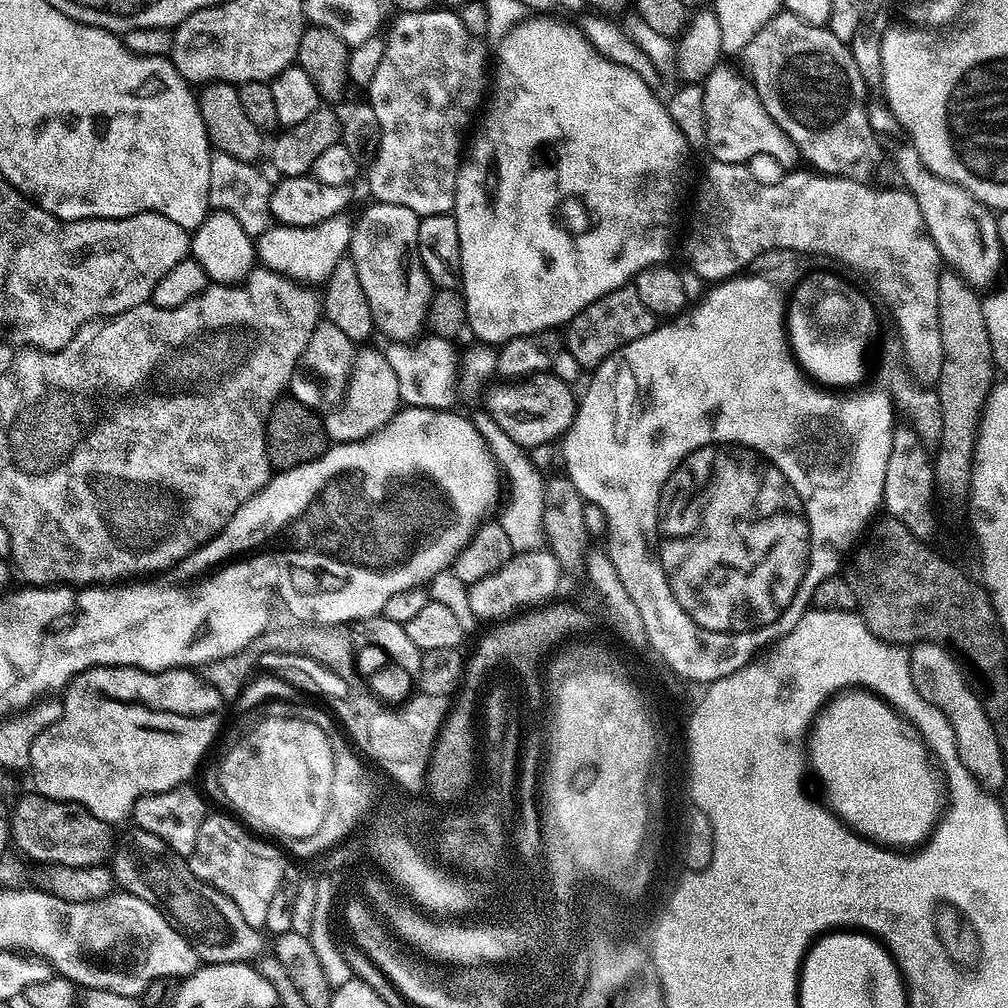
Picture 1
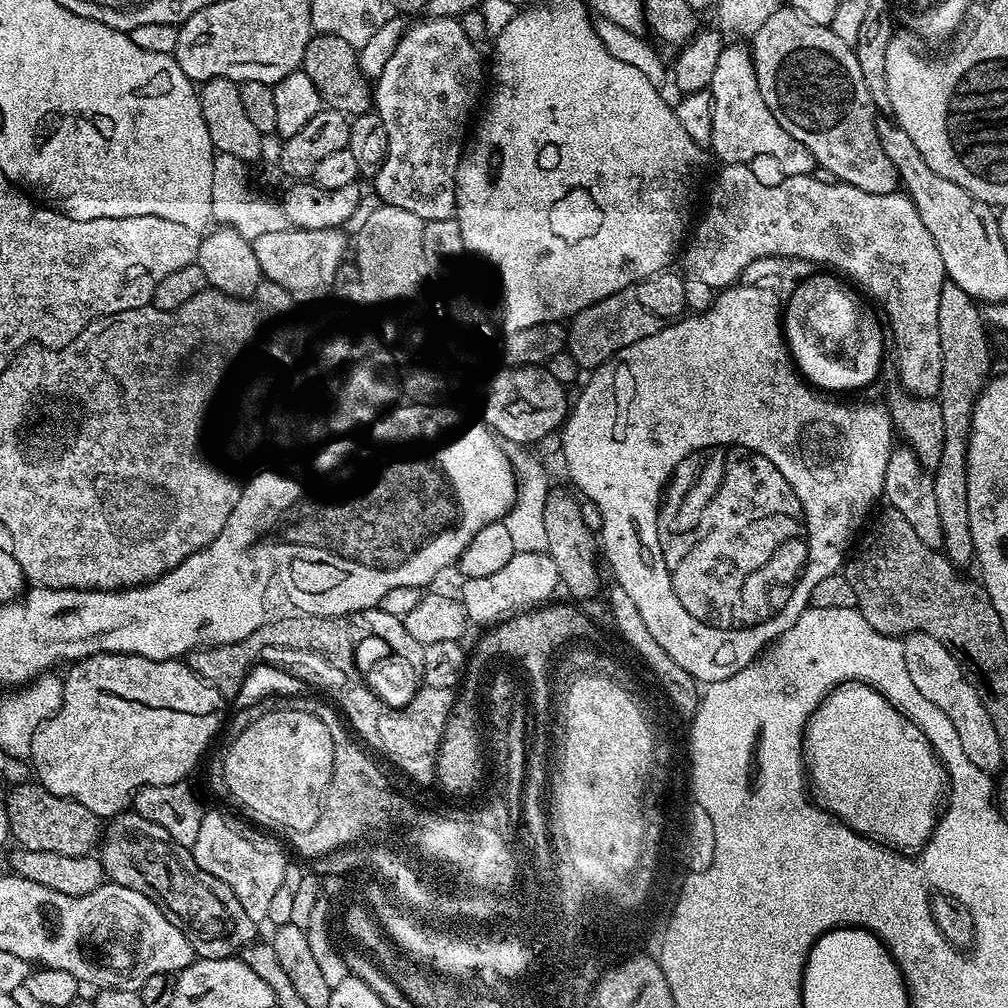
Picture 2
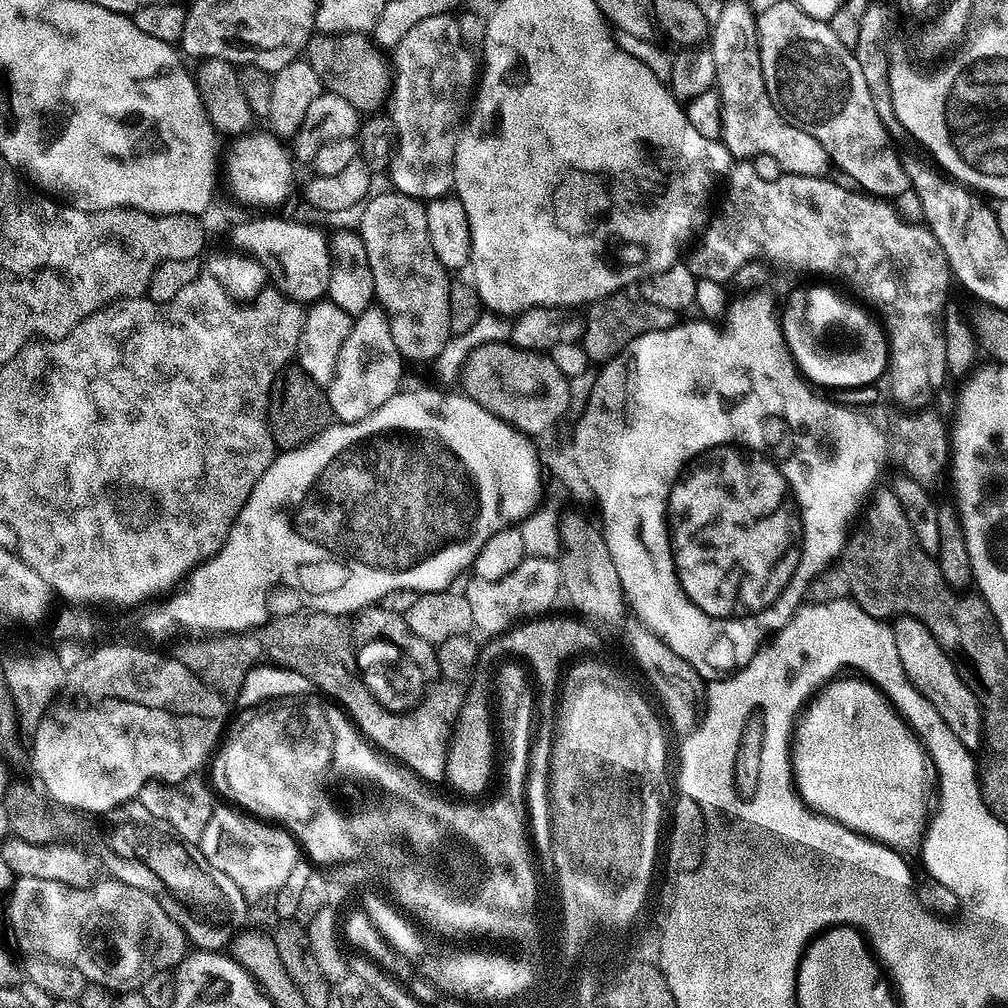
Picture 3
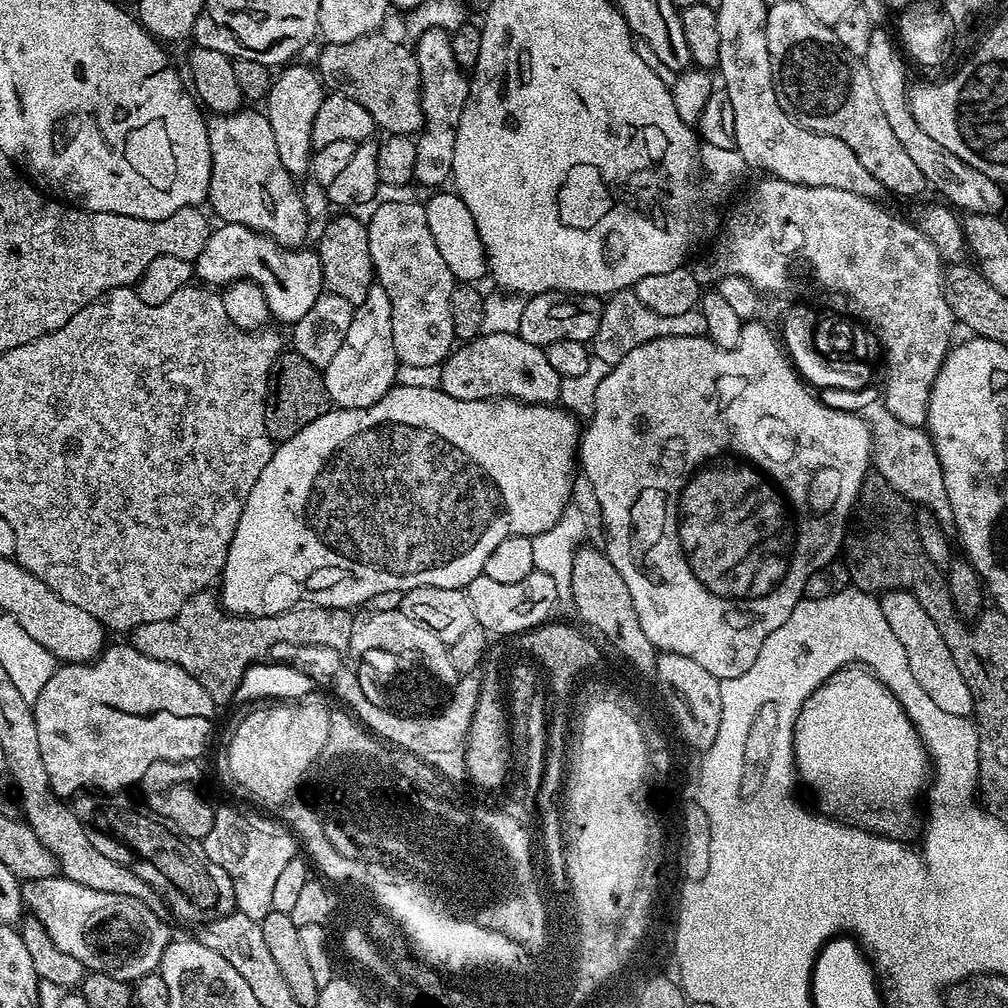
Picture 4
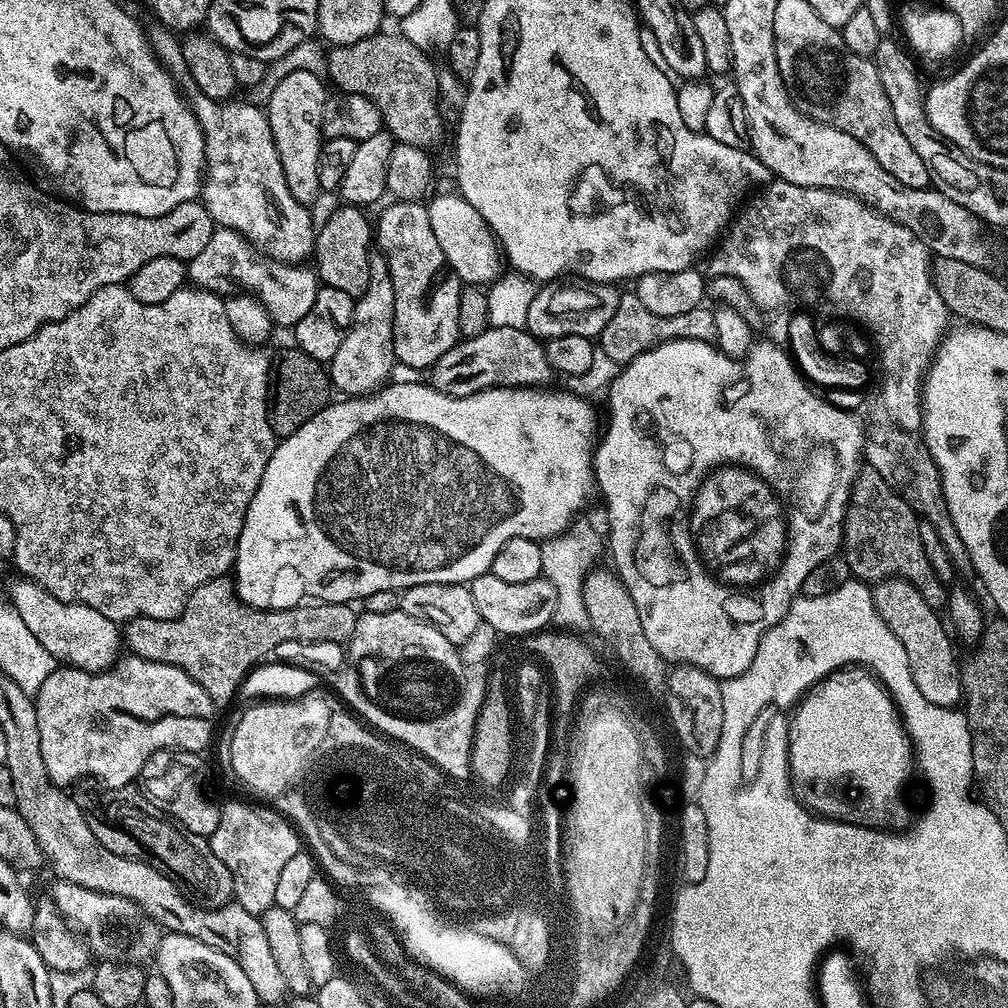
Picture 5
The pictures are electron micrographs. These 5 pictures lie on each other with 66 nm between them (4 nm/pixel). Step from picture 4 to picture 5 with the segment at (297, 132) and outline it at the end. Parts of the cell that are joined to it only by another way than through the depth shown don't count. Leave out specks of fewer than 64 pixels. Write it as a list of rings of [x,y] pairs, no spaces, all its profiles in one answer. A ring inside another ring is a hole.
[[[304,68],[281,76],[275,81],[277,84],[266,103],[266,115],[274,134],[278,158],[282,162],[282,174],[286,174],[286,186],[290,186],[290,194],[294,194],[296,201],[305,206],[312,206],[322,196],[318,182],[318,162],[326,139],[324,107],[330,92],[324,89],[318,77],[316,72],[308,72]]]

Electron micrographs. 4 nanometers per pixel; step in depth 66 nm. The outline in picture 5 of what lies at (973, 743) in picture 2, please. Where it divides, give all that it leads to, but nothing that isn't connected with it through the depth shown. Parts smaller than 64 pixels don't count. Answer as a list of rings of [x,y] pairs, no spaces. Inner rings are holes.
[[[890,576],[879,581],[872,588],[872,601],[890,634],[902,642],[902,650],[906,650],[906,658],[910,658],[910,674],[914,678],[914,686],[918,686],[922,698],[926,698],[926,702],[934,702],[934,706],[956,708],[959,700],[960,703],[962,700],[962,668],[959,663],[956,665],[957,645],[941,613],[932,608],[930,602],[926,602],[926,598],[911,581],[900,576]]]

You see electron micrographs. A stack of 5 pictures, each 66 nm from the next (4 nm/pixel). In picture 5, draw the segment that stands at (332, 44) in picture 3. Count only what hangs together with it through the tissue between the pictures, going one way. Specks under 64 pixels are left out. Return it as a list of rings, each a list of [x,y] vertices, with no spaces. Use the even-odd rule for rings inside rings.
[[[377,34],[367,36],[353,44],[342,44],[333,47],[326,56],[326,73],[337,84],[341,93],[353,92],[368,96],[376,103],[384,119],[384,128],[392,133],[396,142],[409,144],[415,148],[432,150],[435,144],[444,140],[444,116],[436,105],[436,99],[442,96],[442,84],[436,77],[436,68],[432,65],[433,57],[427,51],[420,49],[404,36],[393,34],[384,36]]]

